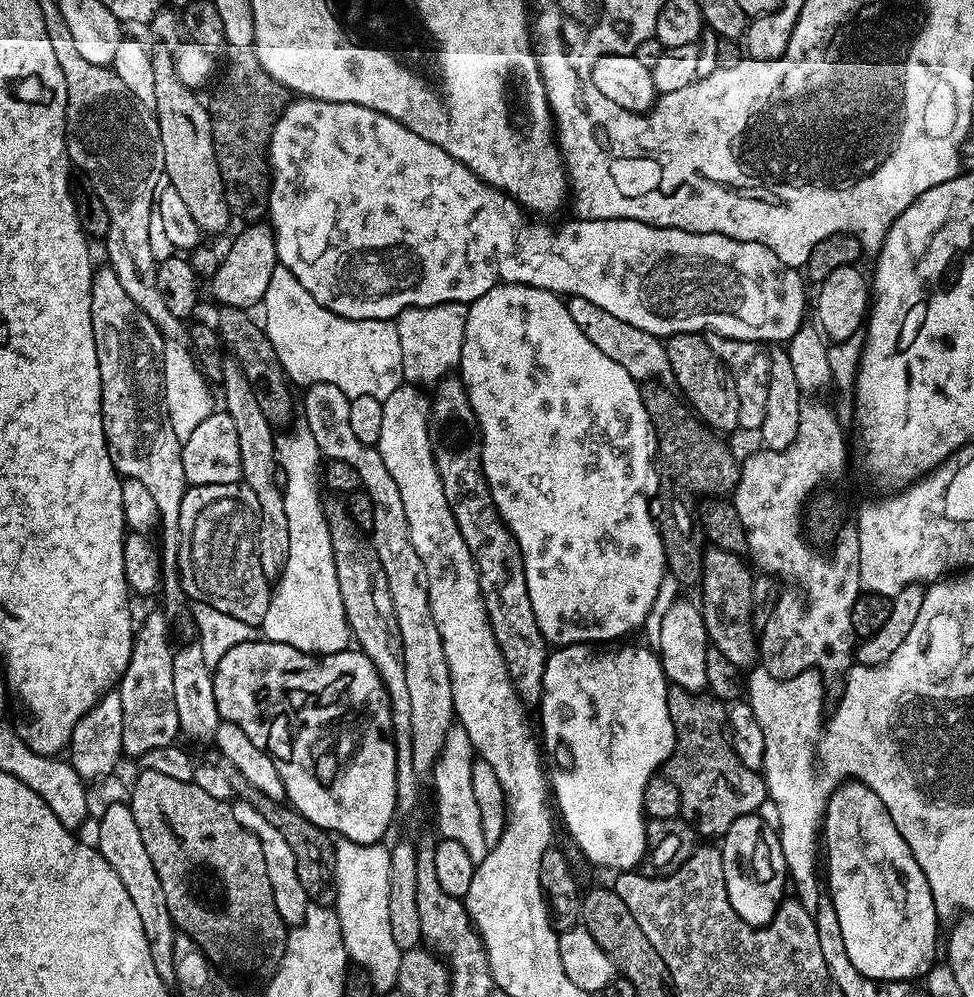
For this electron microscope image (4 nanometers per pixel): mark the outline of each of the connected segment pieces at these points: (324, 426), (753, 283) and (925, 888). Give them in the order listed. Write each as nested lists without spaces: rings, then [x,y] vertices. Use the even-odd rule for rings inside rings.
[[[310,384],[305,392],[308,393],[304,396],[304,420],[312,431],[313,442],[325,452],[328,460],[337,460],[358,470],[360,487],[370,494],[374,506],[370,547],[386,574],[386,586],[390,586],[390,602],[394,602],[394,616],[398,618],[402,638],[406,686],[410,690],[412,757],[416,771],[428,774],[436,767],[446,734],[454,723],[454,698],[450,690],[446,650],[442,650],[442,634],[438,634],[438,625],[430,610],[426,566],[422,566],[422,558],[418,558],[418,550],[414,550],[406,506],[402,506],[402,494],[398,494],[398,482],[390,478],[390,470],[386,470],[386,462],[382,462],[379,447],[358,442],[354,435],[350,426],[351,399],[333,384]]]
[[[296,98],[284,107],[284,113],[276,119],[276,125],[272,127],[272,137],[268,139],[268,155],[266,164],[270,172],[270,187],[266,197],[266,205],[268,204],[268,212],[272,215],[270,219],[271,227],[275,231],[276,248],[279,259],[282,261],[283,267],[291,270],[298,282],[302,282],[302,286],[311,296],[315,296],[319,304],[330,309],[334,314],[338,314],[342,318],[350,318],[351,320],[392,320],[400,315],[406,308],[425,308],[426,306],[438,306],[439,304],[471,304],[473,300],[482,298],[482,294],[486,294],[486,290],[490,290],[495,284],[528,284],[532,288],[541,288],[542,290],[550,290],[559,294],[561,297],[569,296],[584,296],[590,302],[594,302],[594,306],[602,306],[602,310],[607,310],[609,314],[614,314],[614,318],[622,318],[622,322],[630,322],[630,326],[638,326],[638,330],[646,330],[650,334],[661,338],[667,338],[678,334],[679,332],[691,332],[693,334],[704,334],[716,332],[719,336],[726,338],[734,338],[735,340],[754,340],[757,342],[769,342],[768,340],[776,340],[772,342],[787,342],[791,340],[794,334],[798,334],[800,329],[805,327],[806,320],[804,315],[809,315],[810,312],[810,292],[804,289],[806,280],[803,275],[800,276],[795,271],[795,267],[783,264],[778,258],[778,254],[774,254],[774,250],[770,250],[766,245],[760,244],[757,240],[735,240],[732,236],[723,236],[717,232],[710,234],[701,234],[700,232],[687,232],[686,230],[678,230],[677,228],[656,228],[652,224],[646,222],[638,222],[637,220],[582,220],[572,218],[569,224],[564,224],[561,228],[552,229],[548,222],[540,222],[544,224],[524,224],[525,213],[522,211],[519,204],[512,197],[501,192],[500,189],[492,187],[490,184],[485,184],[483,180],[478,179],[466,165],[460,160],[456,160],[449,152],[442,150],[438,146],[434,146],[430,142],[426,142],[426,138],[422,138],[418,134],[414,134],[404,124],[399,124],[394,118],[390,118],[381,112],[375,112],[369,108],[363,108],[357,104],[338,104],[336,102],[326,102],[325,100],[309,100],[307,98]]]
[[[850,779],[837,784],[835,788],[831,789],[828,797],[828,807],[824,810],[822,844],[823,847],[824,844],[828,847],[828,884],[826,880],[826,892],[827,895],[832,897],[834,914],[838,914],[838,926],[842,926],[842,942],[846,946],[846,954],[850,958],[850,962],[854,962],[854,970],[858,970],[863,976],[871,980],[911,981],[916,978],[912,976],[918,975],[919,972],[920,975],[927,973],[937,959],[936,923],[938,923],[938,917],[936,903],[932,897],[930,882],[926,882],[926,874],[922,870],[922,866],[918,866],[918,862],[914,862],[914,854],[910,850],[910,846],[906,846],[906,838],[902,838],[902,834],[898,834],[898,826],[894,826],[882,798],[878,798],[878,794],[874,794],[874,790],[870,790],[870,786],[866,786],[860,780]]]

